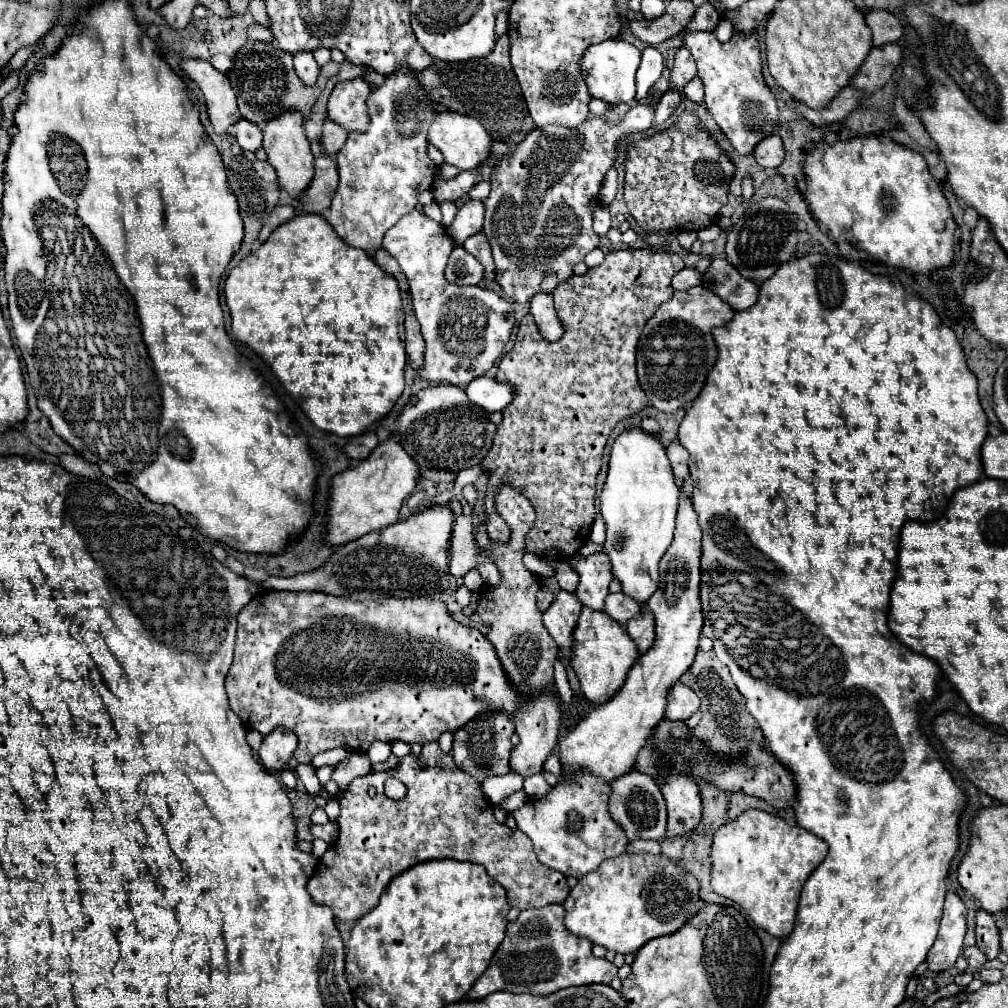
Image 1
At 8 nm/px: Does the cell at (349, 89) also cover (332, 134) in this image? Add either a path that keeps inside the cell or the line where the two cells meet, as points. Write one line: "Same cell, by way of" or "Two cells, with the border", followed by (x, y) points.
Two cells, with the border (328, 119), (337, 122), (338, 124), (340, 124), (340, 126), (343, 126), (349, 133)

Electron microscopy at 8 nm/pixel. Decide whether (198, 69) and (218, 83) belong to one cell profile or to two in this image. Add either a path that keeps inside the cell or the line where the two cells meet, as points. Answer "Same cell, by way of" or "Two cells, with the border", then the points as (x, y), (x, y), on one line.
Same cell, by way of (204, 77)

